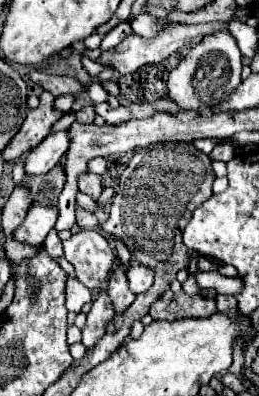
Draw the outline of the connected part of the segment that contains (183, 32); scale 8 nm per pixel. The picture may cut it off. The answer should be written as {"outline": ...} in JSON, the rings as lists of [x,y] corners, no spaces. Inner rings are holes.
{"outline":[[[213,21],[213,23],[199,23],[199,25],[183,25],[183,23],[169,23],[165,25],[153,39],[143,39],[135,33],[131,33],[129,37],[125,37],[117,47],[103,51],[97,59],[97,63],[101,63],[103,67],[113,67],[119,75],[129,75],[135,73],[139,67],[143,65],[153,65],[153,63],[161,63],[163,59],[167,59],[169,55],[173,55],[175,51],[179,51],[185,45],[197,45],[197,41],[201,41],[207,35],[213,35],[217,31],[225,31],[229,27],[229,23],[223,21]]]}

